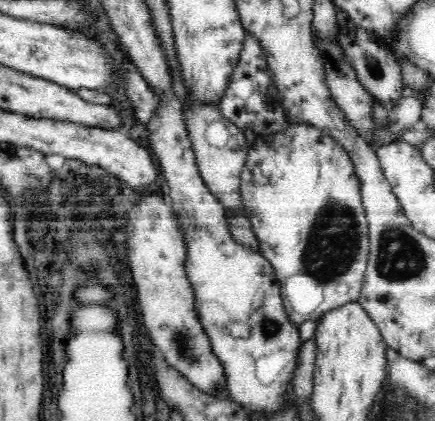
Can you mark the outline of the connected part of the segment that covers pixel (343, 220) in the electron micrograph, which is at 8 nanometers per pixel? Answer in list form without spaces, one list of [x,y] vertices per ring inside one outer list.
[[[304,124],[292,125],[273,138],[256,138],[241,172],[239,191],[240,206],[245,210],[253,235],[256,236],[257,251],[272,265],[276,278],[282,283],[283,296],[284,283],[290,276],[313,276],[322,284],[323,300],[310,313],[296,312],[284,296],[292,322],[318,321],[325,312],[359,298],[369,253],[369,224],[361,203],[360,183],[352,170],[352,163],[348,162],[348,155],[344,155],[344,151],[332,139],[316,127]]]

